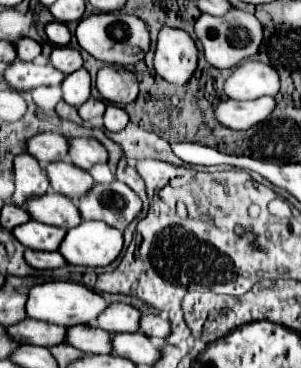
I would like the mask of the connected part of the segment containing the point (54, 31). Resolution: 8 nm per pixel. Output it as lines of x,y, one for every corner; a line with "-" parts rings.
49,22
45,26
45,34
57,46
67,46
69,40
71,40
71,34
69,34
69,30
67,30
67,26
63,22

